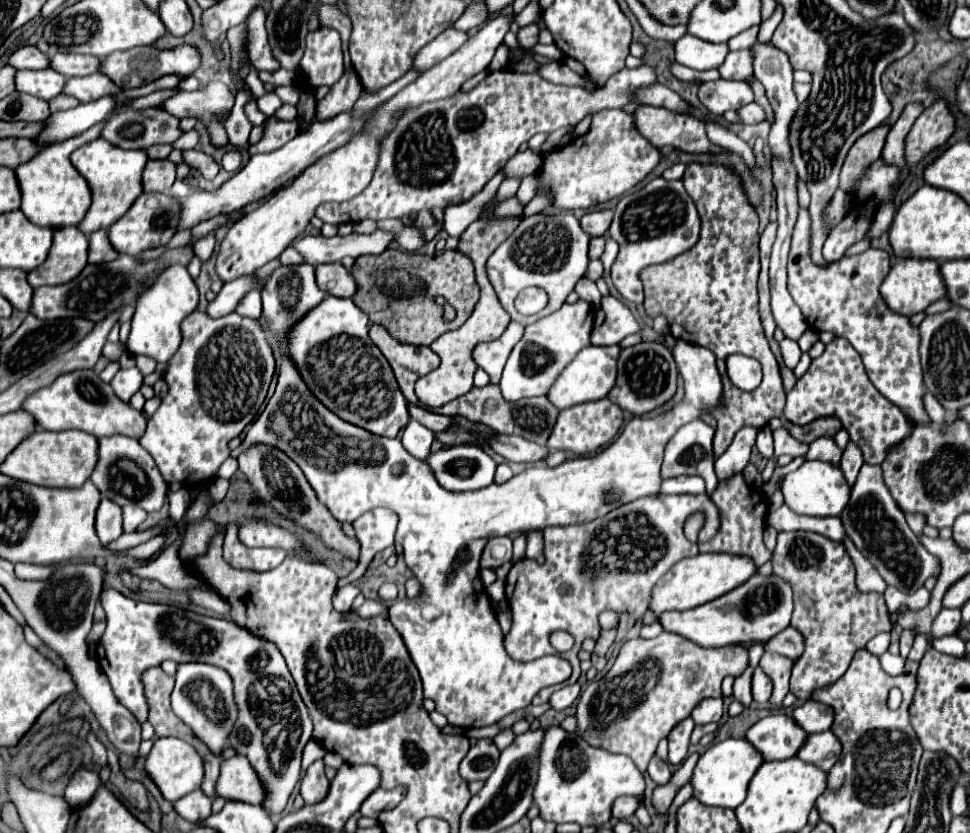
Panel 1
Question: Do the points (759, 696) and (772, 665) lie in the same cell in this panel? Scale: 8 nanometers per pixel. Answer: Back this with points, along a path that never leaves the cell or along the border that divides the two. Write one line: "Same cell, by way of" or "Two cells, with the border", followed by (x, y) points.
Two cells, with the border (759, 665), (763, 669), (763, 672), (767, 674), (767, 676), (772, 680), (773, 683), (773, 691), (766, 705)

